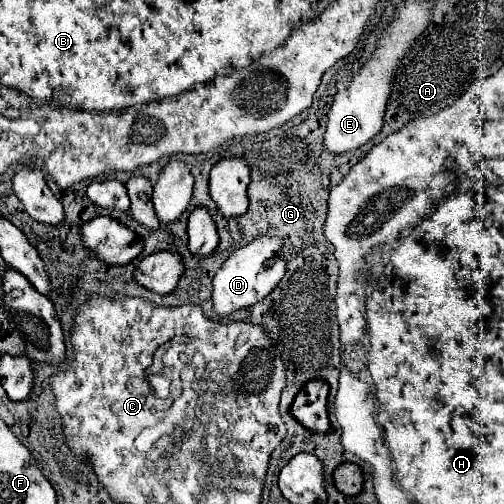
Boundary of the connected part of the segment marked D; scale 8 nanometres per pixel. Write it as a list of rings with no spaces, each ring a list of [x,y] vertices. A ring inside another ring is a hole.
[[[260,237],[252,243],[236,249],[228,261],[222,265],[222,269],[212,279],[212,303],[214,313],[220,317],[228,317],[240,309],[248,309],[268,297],[268,293],[278,285],[278,281],[286,273],[284,259],[278,257],[280,251],[280,239],[272,237]]]

